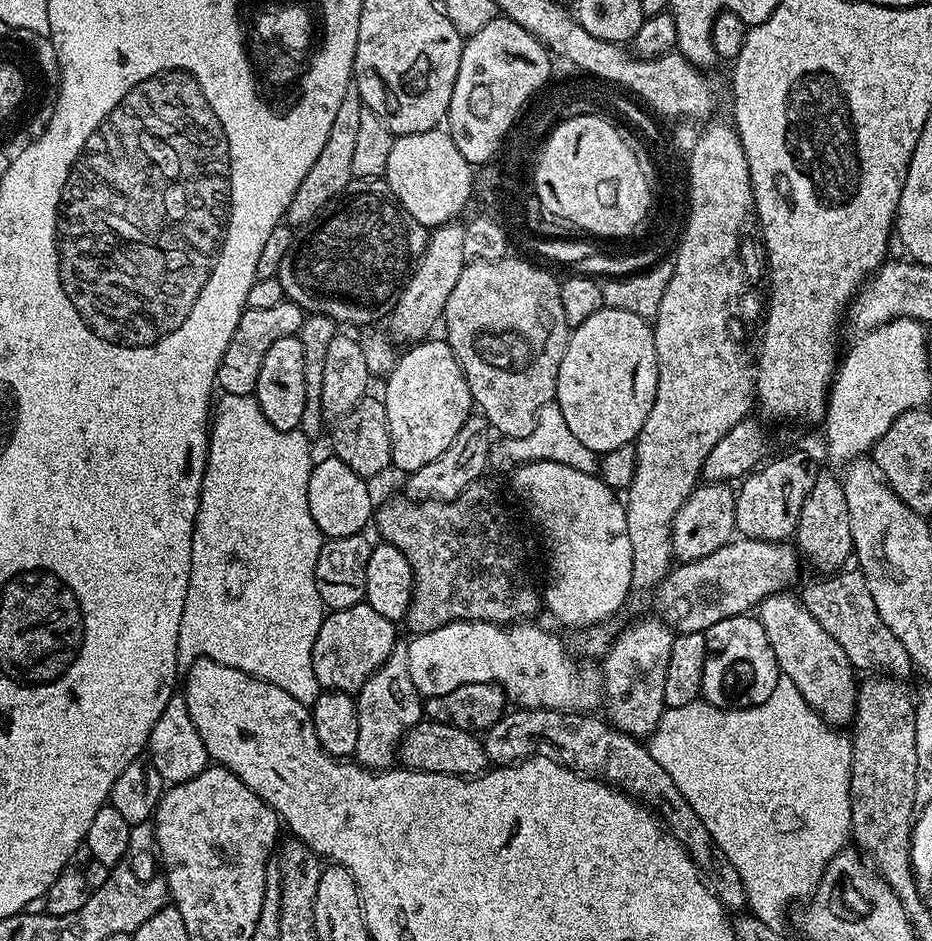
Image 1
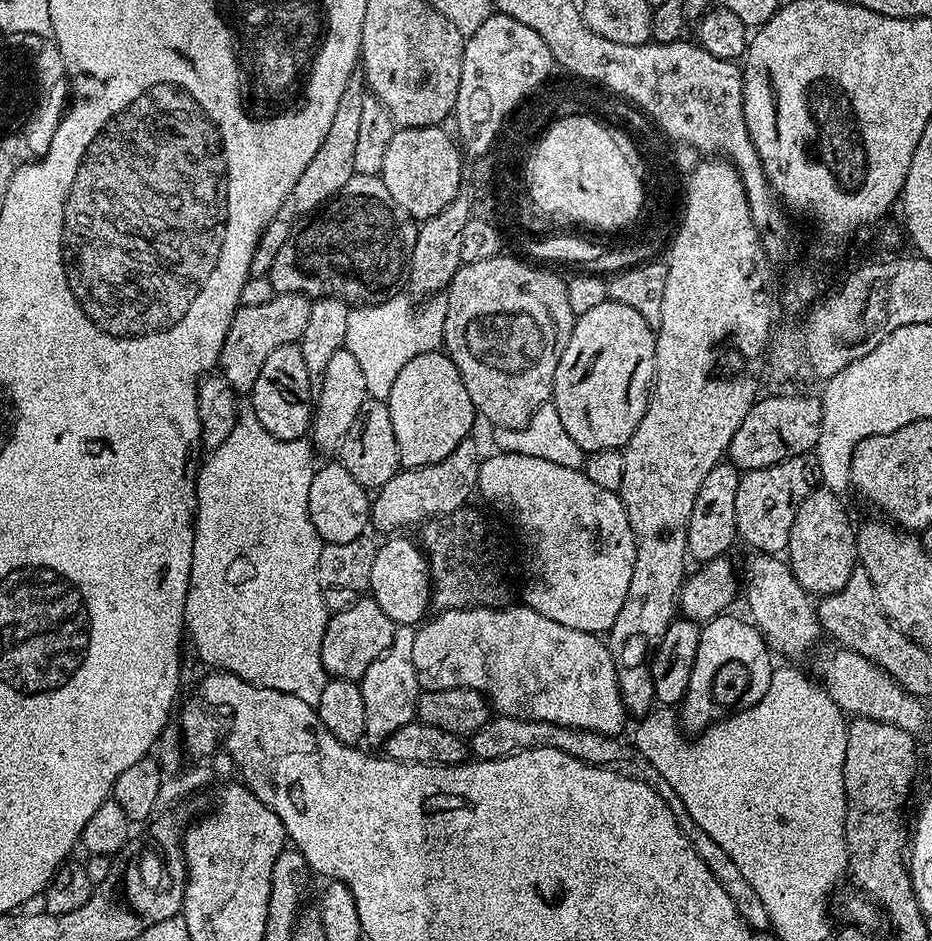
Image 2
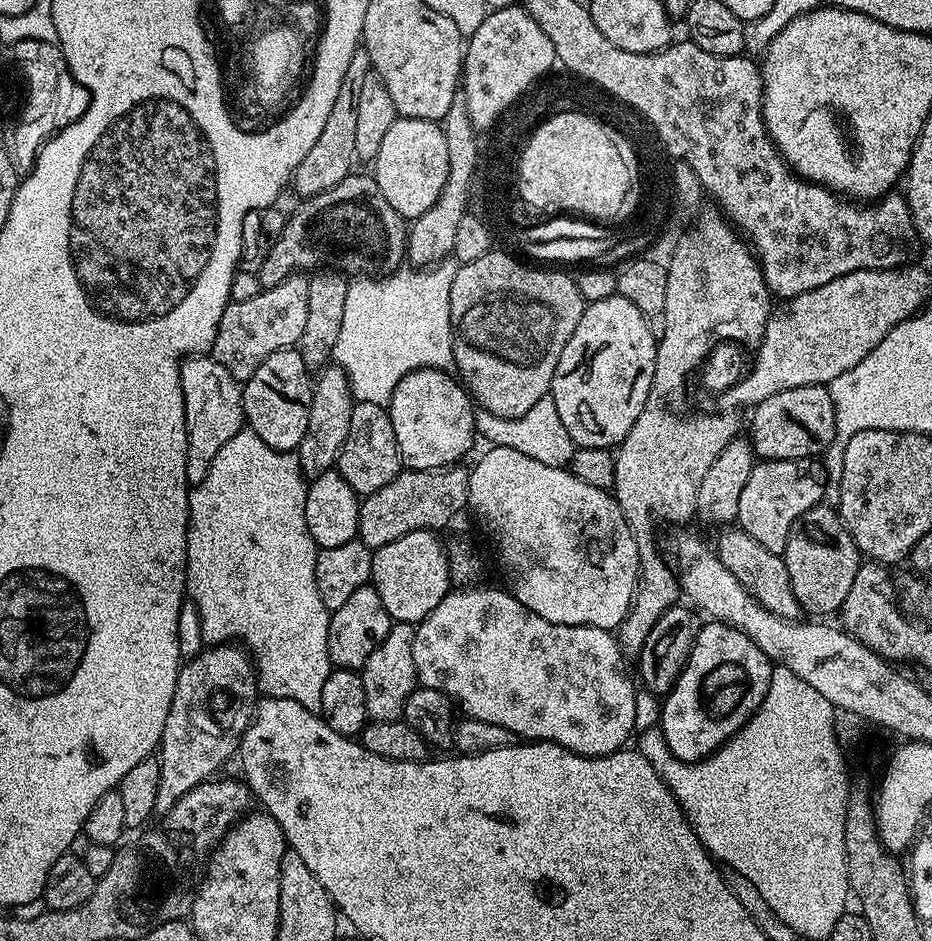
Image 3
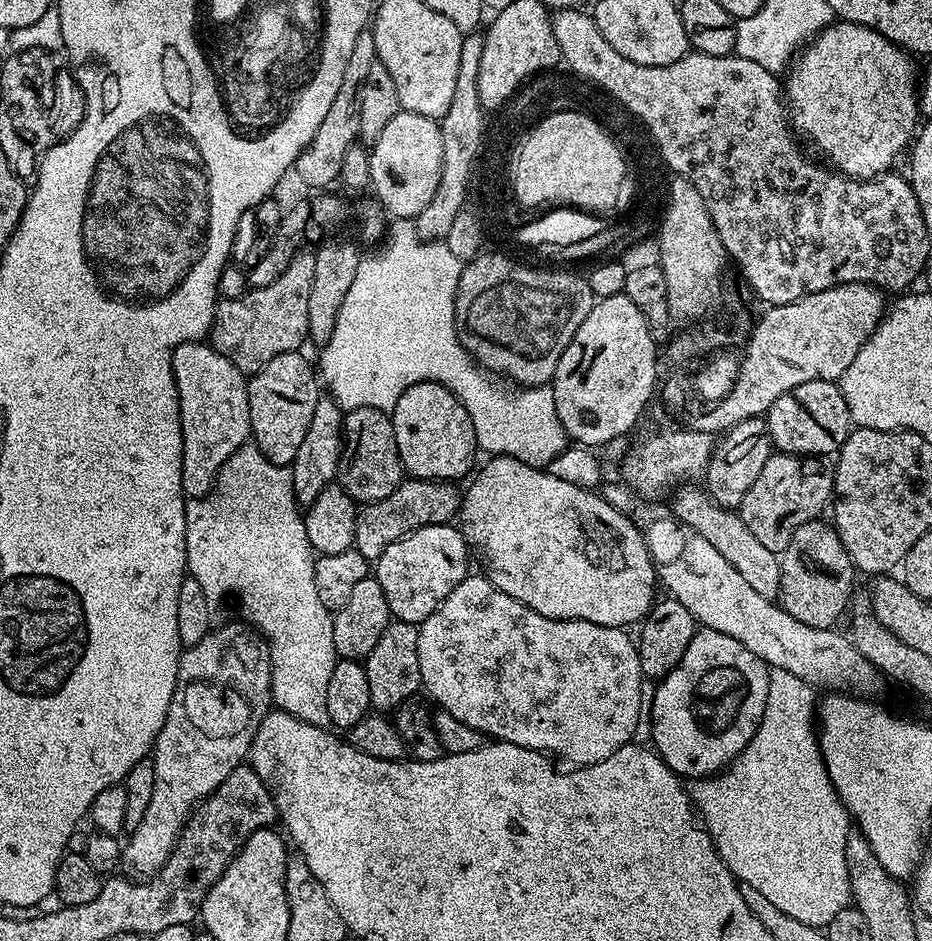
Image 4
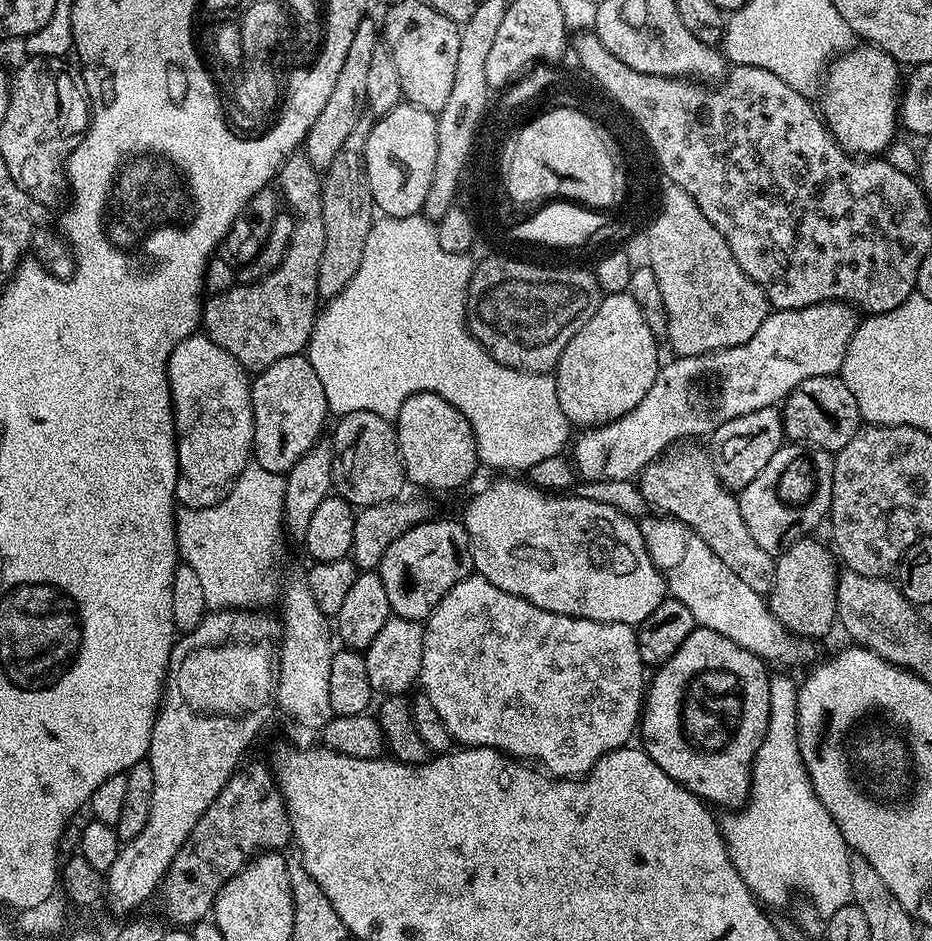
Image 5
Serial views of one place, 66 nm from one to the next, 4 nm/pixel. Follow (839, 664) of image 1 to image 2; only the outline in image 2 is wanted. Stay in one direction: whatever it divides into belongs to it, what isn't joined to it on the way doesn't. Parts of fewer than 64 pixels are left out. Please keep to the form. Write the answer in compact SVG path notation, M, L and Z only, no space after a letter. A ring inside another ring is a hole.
M752 554L742 568L742 580L748 583L748 612L751 623L764 636L773 653L784 656L804 656L808 648L822 636L816 604L809 592L794 578L791 568L779 555Z

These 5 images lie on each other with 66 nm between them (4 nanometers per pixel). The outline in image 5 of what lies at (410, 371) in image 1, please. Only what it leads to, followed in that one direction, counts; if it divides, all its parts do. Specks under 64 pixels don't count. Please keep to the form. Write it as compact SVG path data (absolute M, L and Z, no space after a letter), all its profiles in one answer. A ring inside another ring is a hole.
M436 392L408 396L406 402L402 402L402 410L398 410L394 423L404 475L409 485L448 492L451 488L462 487L478 469L476 439L470 422Z

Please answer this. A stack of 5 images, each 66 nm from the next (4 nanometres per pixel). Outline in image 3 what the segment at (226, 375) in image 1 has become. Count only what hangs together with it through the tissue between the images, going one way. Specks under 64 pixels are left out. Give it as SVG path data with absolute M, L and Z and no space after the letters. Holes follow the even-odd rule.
M293 274L278 282L278 286L261 288L258 294L254 294L254 298L249 298L246 302L228 303L226 310L222 310L222 322L218 322L218 334L210 349L212 359L226 366L226 370L230 370L235 380L243 382L252 377L254 370L258 370L258 366L262 366L262 362L266 362L270 354L283 348L296 348L302 338L302 330L306 326L306 301L310 294L308 282L307 275Z

